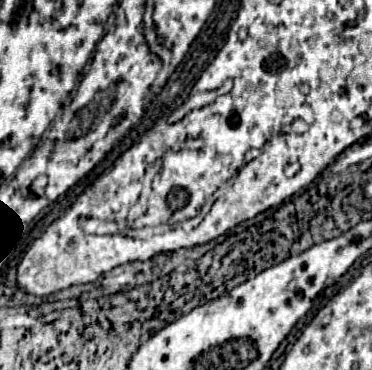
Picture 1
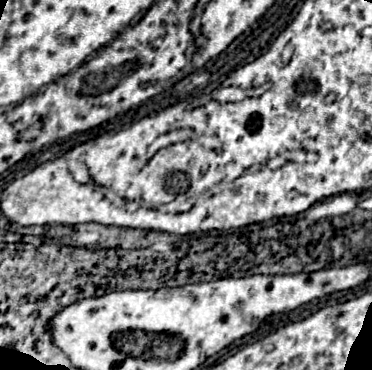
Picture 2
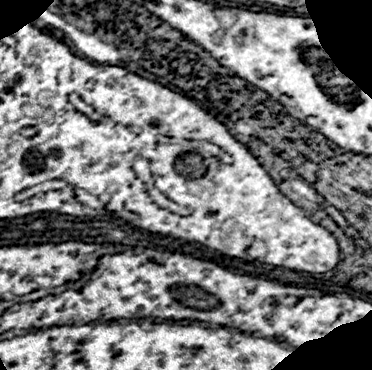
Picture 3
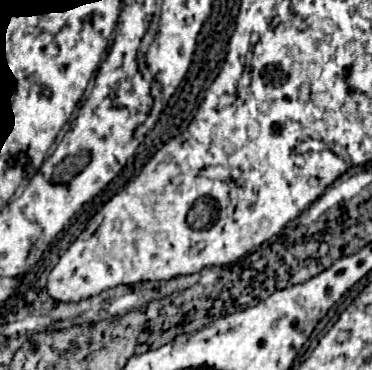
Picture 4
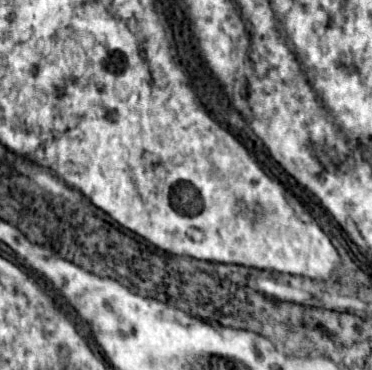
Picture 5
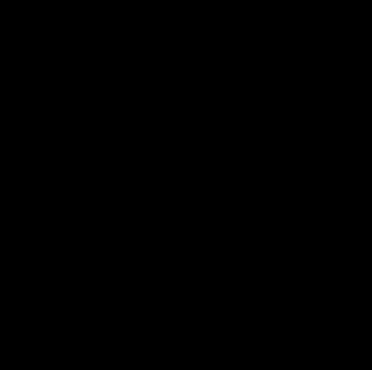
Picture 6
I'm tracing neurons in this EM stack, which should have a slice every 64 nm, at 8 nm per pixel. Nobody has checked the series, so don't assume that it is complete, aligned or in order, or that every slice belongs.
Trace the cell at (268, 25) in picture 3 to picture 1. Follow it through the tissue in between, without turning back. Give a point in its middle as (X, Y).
(219, 349)

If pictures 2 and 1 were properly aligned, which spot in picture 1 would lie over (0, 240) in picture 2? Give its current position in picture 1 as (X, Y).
(34, 314)

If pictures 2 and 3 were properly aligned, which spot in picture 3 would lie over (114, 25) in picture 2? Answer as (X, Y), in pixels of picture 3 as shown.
(137, 328)

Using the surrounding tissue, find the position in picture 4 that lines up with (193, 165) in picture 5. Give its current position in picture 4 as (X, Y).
(195, 180)

